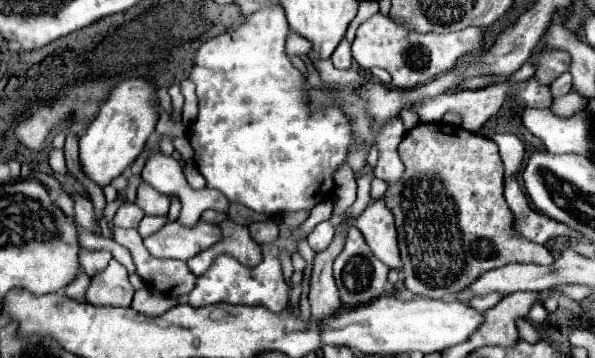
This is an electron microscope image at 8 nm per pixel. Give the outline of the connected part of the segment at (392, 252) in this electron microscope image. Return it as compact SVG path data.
M374 199L370 205L356 217L354 225L364 235L372 253L392 269L400 269L400 253L396 245L394 215L384 205L384 199Z

